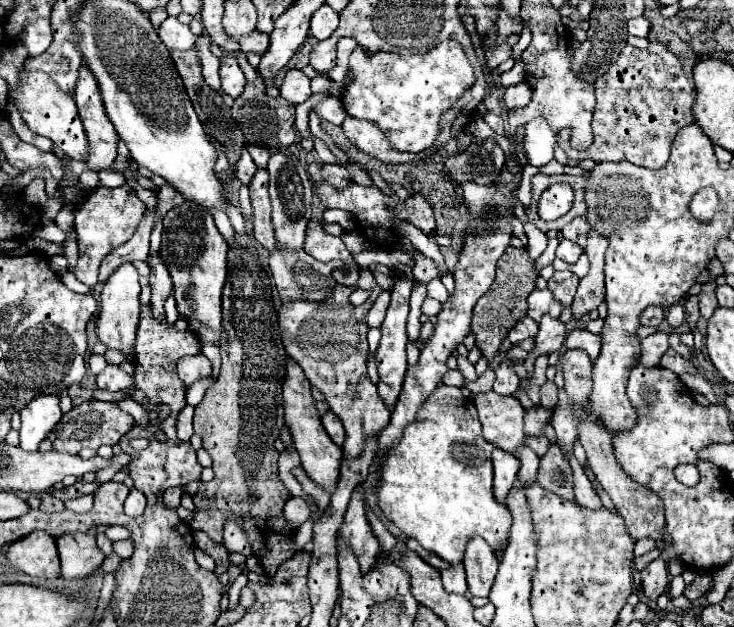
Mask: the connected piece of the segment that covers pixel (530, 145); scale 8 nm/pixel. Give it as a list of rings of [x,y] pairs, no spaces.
[[[535,117],[523,127],[523,149],[529,165],[541,167],[553,159],[553,151],[559,145],[557,131],[551,129],[545,117]]]

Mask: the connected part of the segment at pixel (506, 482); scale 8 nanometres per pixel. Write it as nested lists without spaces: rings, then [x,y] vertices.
[[[495,449],[493,451],[493,469],[495,469],[495,479],[493,479],[493,493],[497,497],[497,501],[503,503],[505,495],[509,493],[509,489],[513,487],[513,481],[517,477],[517,471],[519,471],[519,459],[501,451],[501,449]]]

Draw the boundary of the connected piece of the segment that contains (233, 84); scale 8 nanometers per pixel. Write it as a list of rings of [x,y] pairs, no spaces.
[[[223,57],[219,77],[221,77],[221,87],[227,95],[231,95],[231,97],[241,95],[243,85],[245,85],[245,77],[243,77],[243,71],[239,69],[239,63],[235,57]]]

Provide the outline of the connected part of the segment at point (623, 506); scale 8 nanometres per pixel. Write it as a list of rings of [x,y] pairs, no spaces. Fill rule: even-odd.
[[[581,413],[579,415],[583,419],[581,423],[581,435],[579,441],[587,451],[587,459],[589,459],[589,467],[593,469],[597,481],[601,483],[601,487],[607,491],[607,495],[611,497],[613,505],[619,509],[619,513],[625,517],[625,525],[629,525],[629,533],[633,533],[635,539],[643,539],[643,537],[653,537],[655,541],[663,539],[663,531],[665,531],[665,517],[663,517],[663,501],[649,491],[649,487],[639,485],[633,477],[629,477],[619,461],[615,459],[613,453],[613,443],[611,443],[611,435],[607,435],[607,429],[603,429],[591,415]]]

